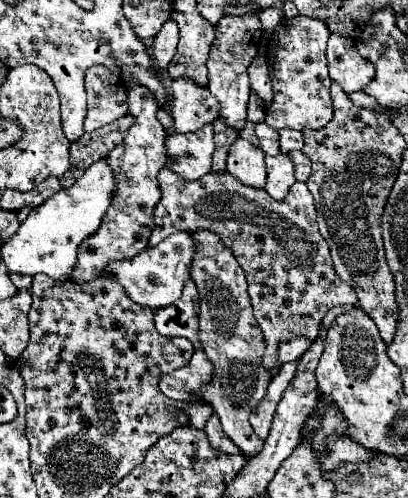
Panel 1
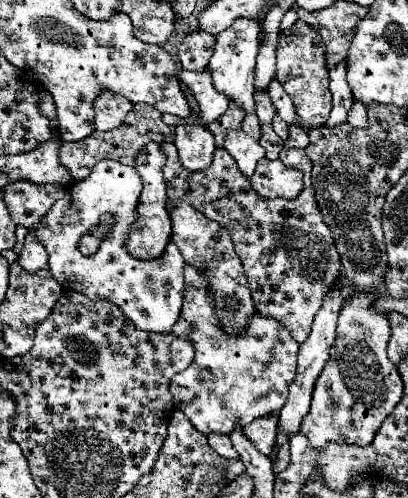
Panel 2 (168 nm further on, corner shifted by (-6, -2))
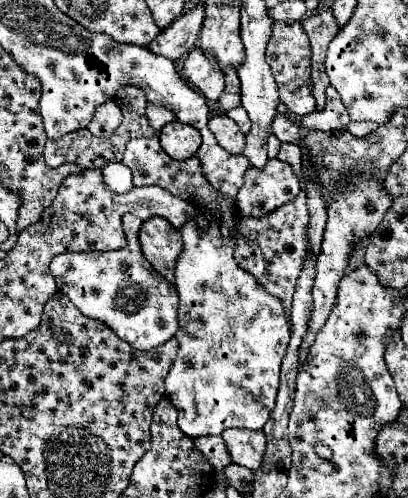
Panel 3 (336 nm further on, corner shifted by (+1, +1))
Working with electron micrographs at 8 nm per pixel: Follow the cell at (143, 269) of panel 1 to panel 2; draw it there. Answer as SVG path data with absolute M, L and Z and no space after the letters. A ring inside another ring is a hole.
M101 160L85 180L69 186L67 194L53 204L51 212L43 218L43 224L39 224L37 236L49 254L51 274L65 290L75 290L89 300L109 300L137 330L167 334L181 312L185 260L175 244L167 246L163 258L149 262L137 260L127 252L125 241L136 220L141 190L143 184L135 168L115 160ZM107 212L115 216L111 236L103 240L95 256L83 256L77 250L79 238L99 222L99 216Z

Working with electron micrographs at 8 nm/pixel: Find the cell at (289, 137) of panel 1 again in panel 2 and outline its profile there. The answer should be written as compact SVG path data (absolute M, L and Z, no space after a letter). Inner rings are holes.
M289 126L289 138L285 142L285 146L289 148L305 148L309 144L307 138L307 130L301 126Z

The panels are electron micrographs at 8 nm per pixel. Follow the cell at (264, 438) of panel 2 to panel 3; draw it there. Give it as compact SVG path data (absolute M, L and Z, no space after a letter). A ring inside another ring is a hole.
M226 429L222 433L222 439L228 445L228 453L232 457L232 463L248 467L252 471L260 467L260 463L264 459L264 449L266 449L264 429L258 429L258 431Z

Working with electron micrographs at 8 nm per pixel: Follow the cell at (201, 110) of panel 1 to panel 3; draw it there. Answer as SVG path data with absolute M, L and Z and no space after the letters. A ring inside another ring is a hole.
M200 49L188 53L184 61L184 77L210 101L216 101L224 91L224 73L216 69L216 59Z

